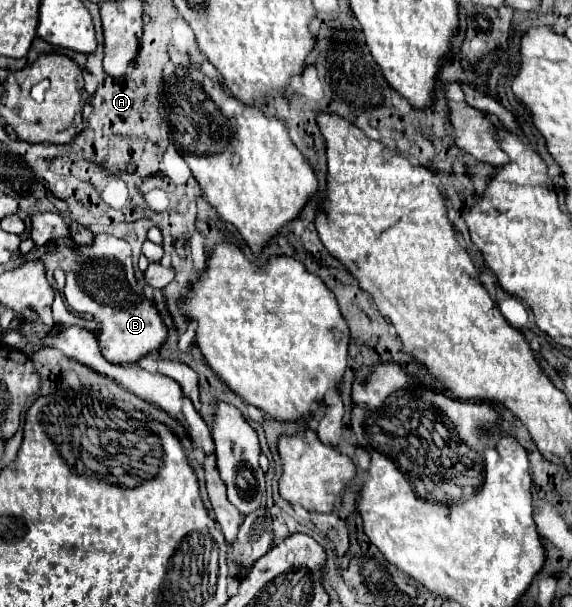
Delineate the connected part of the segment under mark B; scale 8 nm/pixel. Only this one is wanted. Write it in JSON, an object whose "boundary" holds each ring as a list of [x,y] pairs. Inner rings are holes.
{"boundary":[[[100,233],[94,235],[94,241],[88,245],[78,245],[74,239],[54,239],[54,243],[54,251],[48,251],[42,261],[48,275],[56,267],[66,273],[66,287],[56,295],[56,305],[52,305],[52,315],[58,325],[86,327],[96,335],[102,355],[110,363],[118,365],[136,363],[140,357],[156,351],[164,343],[168,331],[160,313],[144,297],[142,287],[134,277],[130,245],[126,241]],[[82,313],[90,313],[92,321],[82,319]]]}

